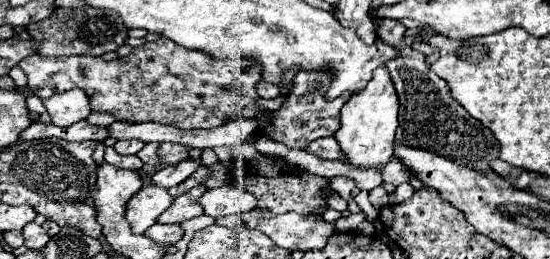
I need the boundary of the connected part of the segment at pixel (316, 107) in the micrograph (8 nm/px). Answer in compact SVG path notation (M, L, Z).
M313 69L313 71L299 71L297 77L293 79L293 89L287 95L285 103L281 105L281 109L271 113L271 131L267 133L267 137L271 137L277 143L283 143L289 149L305 149L311 141L319 139L319 137L329 137L335 135L335 131L339 129L339 111L343 107L343 103L349 99L349 93L341 95L335 101L325 101L325 93L331 85L333 77L329 73L329 69Z

